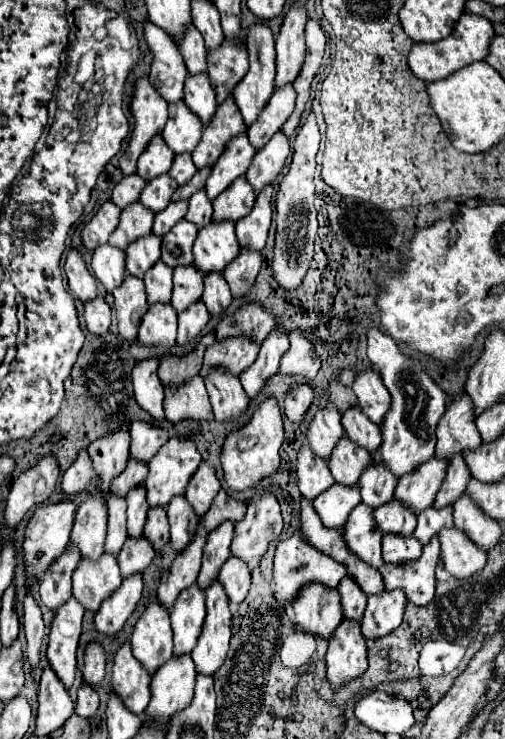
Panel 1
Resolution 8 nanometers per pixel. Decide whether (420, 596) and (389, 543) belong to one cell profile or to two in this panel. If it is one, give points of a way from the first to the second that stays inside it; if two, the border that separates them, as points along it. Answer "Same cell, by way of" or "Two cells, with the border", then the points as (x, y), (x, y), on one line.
Two cells, with the border (384, 564), (406, 564), (406, 562), (418, 559), (420, 557), (420, 554), (422, 553), (423, 545)

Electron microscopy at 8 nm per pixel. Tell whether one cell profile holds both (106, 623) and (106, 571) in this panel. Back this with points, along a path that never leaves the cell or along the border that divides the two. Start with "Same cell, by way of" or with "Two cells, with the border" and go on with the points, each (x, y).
Two cells, with the border (95, 612), (99, 609), (99, 605), (119, 588), (122, 577)

